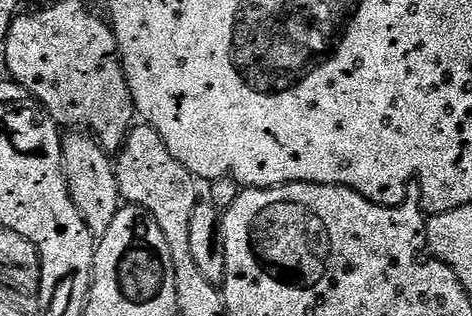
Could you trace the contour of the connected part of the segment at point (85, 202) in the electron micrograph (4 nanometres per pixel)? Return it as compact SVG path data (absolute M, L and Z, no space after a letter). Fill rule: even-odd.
M71 131L63 137L63 174L67 180L67 190L89 231L102 235L109 231L117 211L121 207L115 161L112 154L100 147L98 141L86 131Z

